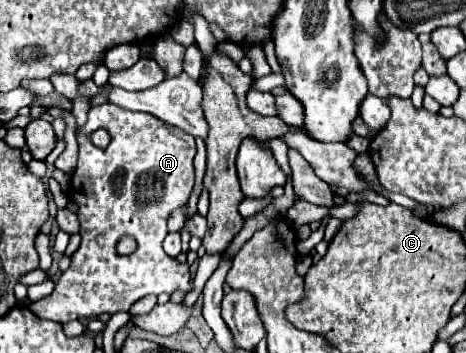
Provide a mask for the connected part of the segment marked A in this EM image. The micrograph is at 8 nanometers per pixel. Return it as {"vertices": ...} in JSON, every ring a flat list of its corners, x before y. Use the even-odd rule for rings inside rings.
{"vertices":[[103,103,99,107,89,109,87,123,81,127,79,135,79,163,71,177,71,201,79,205,79,223,81,223,81,245,71,257,69,269,59,277,53,293,37,303,31,303,29,309,41,317,57,323,67,323,81,317,97,317,101,313,119,313,129,311,129,307,145,295,173,293,175,289,191,291,191,275,189,265,179,265,173,257,165,255,163,239,167,231,167,217,173,209,187,203,193,191,193,157,195,157,195,139,173,127,165,121,157,119,149,113,135,113,115,107,111,103],[95,129,105,129,111,135,111,143,107,149,99,149,89,143,87,135],[121,237,133,237,137,241,137,249,131,255,119,255,117,243]]}

